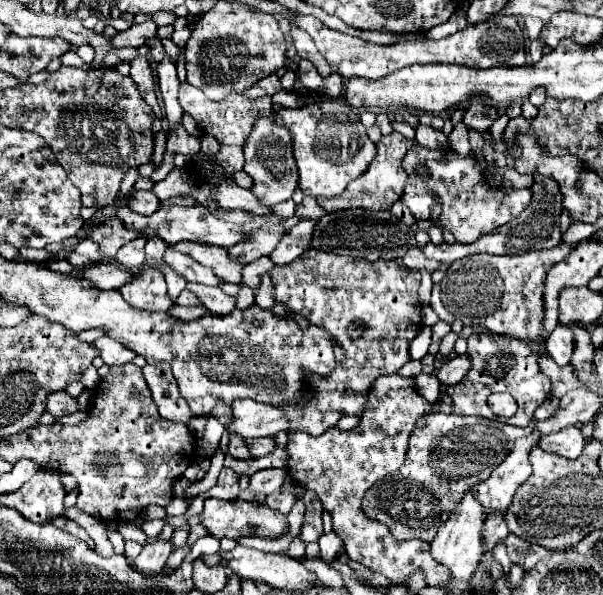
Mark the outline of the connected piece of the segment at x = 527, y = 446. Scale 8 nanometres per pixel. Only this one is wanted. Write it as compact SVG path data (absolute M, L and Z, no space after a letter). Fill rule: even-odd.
M531 433L531 435L523 437L523 439L517 439L515 445L513 445L513 449L511 449L511 453L509 453L509 457L505 457L505 461L491 473L491 477L485 479L485 481L481 481L481 483L477 483L477 485L473 485L471 493L485 507L487 515L497 513L497 511L505 513L509 509L517 487L531 475L531 465L527 461L527 457L529 457L529 451L537 445L537 441L539 441L539 435L537 433Z

